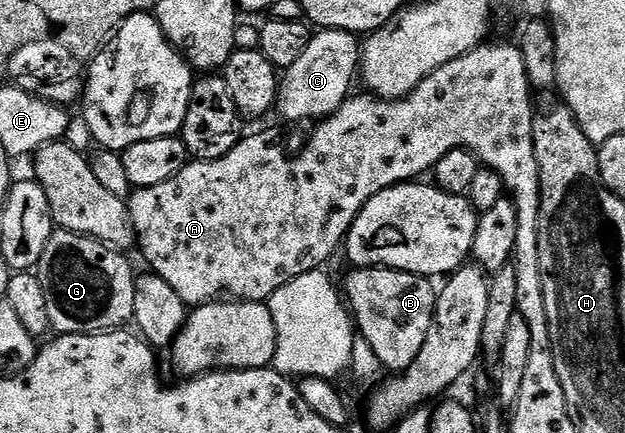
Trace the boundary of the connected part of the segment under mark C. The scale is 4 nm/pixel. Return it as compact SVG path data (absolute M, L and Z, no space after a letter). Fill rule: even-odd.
M324 28L311 37L301 58L282 73L277 112L287 120L318 122L331 116L352 95L355 71L361 68L361 40L354 32Z

